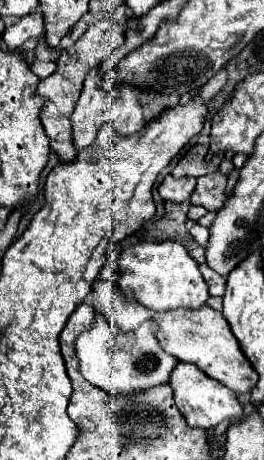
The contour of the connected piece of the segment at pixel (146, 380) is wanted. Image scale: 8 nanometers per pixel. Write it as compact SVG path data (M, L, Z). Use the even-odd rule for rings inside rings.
M96 313L92 329L88 329L76 339L80 373L92 385L104 389L110 395L136 393L166 383L170 379L174 365L178 365L178 359L166 353L162 345L158 345L158 337L154 337L154 329L156 329L154 321L144 321L142 327L130 333L122 333L120 329L110 325L106 317L102 317L102 313Z

